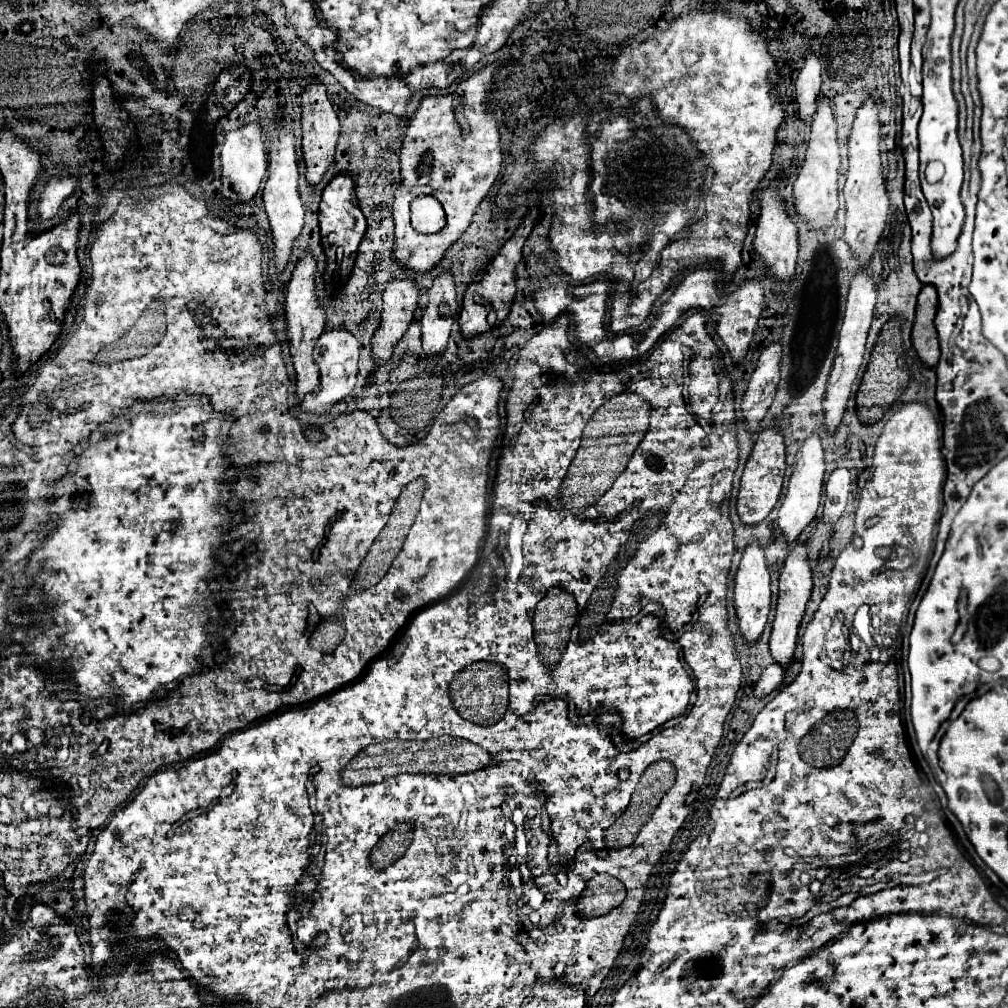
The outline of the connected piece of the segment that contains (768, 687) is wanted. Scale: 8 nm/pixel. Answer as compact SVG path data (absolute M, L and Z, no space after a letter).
M771 663L769 667L765 667L759 681L755 683L753 693L755 693L755 697L765 697L773 689L777 689L781 683L783 683L783 669L781 669L779 663Z

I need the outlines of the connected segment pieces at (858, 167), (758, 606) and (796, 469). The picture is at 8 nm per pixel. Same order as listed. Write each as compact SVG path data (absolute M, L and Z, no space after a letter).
M869 97L857 109L851 135L849 135L849 173L843 189L847 201L847 223L845 223L845 241L855 251L861 265L867 265L875 245L879 243L883 229L887 225L889 215L889 197L885 191L883 171L881 171L881 123L879 123L879 107Z
M753 539L743 553L739 571L735 575L735 609L737 609L737 617L739 617L739 629L749 643L759 639L759 635L763 633L763 627L765 627L767 615L769 615L769 607L771 607L771 575L769 575L767 563L765 563L763 547L757 539Z
M815 431L811 437L807 437L801 445L801 449L795 455L795 465L793 465L793 473L789 477L789 487L787 493L783 497L781 509L779 509L779 529L785 535L787 543L793 543L799 533L813 521L817 509L819 509L819 501L821 501L821 493L823 493L823 477L825 477L825 451L821 445L821 437Z

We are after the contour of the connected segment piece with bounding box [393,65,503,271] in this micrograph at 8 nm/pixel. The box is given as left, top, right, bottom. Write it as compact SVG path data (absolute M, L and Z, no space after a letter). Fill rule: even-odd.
M487 65L473 73L473 87L465 83L463 93L471 95L471 103L463 103L463 117L457 117L453 95L427 95L419 101L417 111L413 113L403 145L401 145L401 185L395 191L393 219L395 219L395 257L401 265L413 271L429 271L435 263L441 261L443 253L461 237L469 227L471 217L491 185L495 183L503 153L499 143L499 123L495 115L487 109L487 91L493 83L493 73L497 65ZM431 195L435 197L447 215L447 223L439 233L423 235L417 233L409 223L409 203L417 197Z

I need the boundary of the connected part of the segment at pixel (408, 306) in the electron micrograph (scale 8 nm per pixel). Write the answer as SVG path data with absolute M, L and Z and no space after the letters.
M393 277L383 291L383 317L379 331L373 335L373 357L377 363L391 357L393 345L403 337L417 309L419 285L413 279Z

